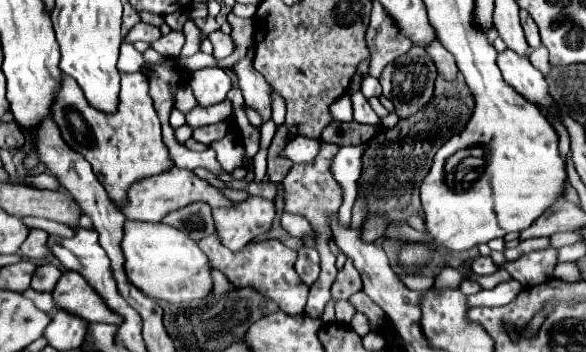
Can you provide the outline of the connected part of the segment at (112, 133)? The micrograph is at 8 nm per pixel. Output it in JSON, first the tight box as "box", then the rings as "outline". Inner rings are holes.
{"box":[54,73,174,207],"outline":[[[144,73],[122,75],[120,105],[114,115],[104,115],[90,107],[78,83],[64,75],[60,97],[54,103],[54,123],[60,127],[62,139],[68,147],[78,151],[92,165],[92,171],[116,207],[124,207],[126,191],[134,181],[160,175],[174,167],[168,147],[162,141],[160,119],[152,97],[148,95],[148,79]]]}

